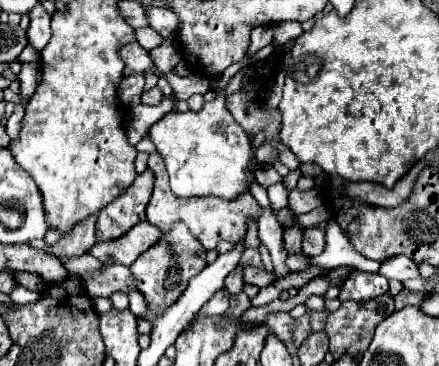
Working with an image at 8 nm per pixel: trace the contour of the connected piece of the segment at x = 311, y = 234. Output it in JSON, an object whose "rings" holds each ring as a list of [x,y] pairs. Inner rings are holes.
{"rings":[[[308,229],[304,233],[304,253],[306,255],[320,255],[326,245],[326,231],[324,229]]]}

